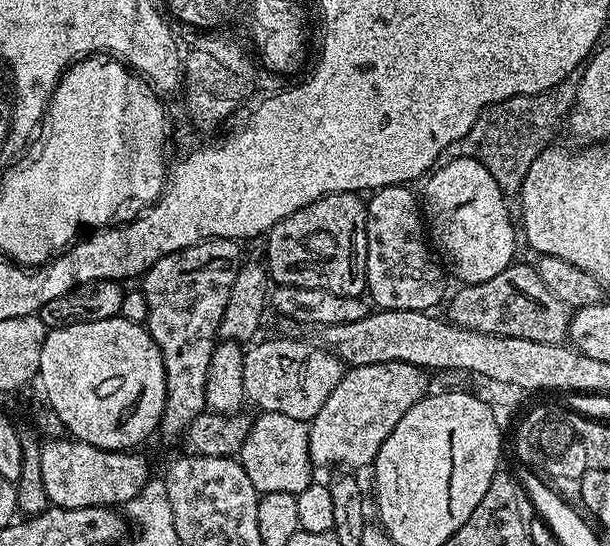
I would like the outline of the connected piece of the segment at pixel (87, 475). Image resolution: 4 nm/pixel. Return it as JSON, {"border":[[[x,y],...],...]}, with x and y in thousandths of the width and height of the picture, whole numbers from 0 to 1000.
{"border":[[[87,800],[79,808],[67,811],[66,857],[70,859],[70,886],[77,899],[77,910],[82,923],[89,929],[102,929],[103,932],[143,932],[144,929],[184,929],[190,930],[193,925],[203,925],[218,916],[226,903],[234,896],[234,888],[244,883],[248,864],[244,864],[244,848],[234,835],[225,833],[231,830],[220,830],[216,824],[208,826],[177,826],[175,822],[162,822],[156,815],[143,815],[133,804],[121,804],[118,800]]]}

